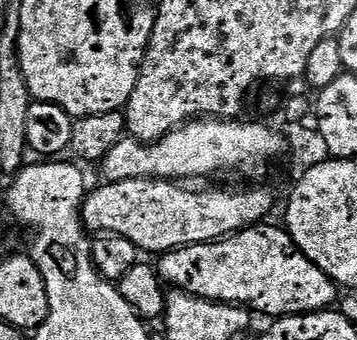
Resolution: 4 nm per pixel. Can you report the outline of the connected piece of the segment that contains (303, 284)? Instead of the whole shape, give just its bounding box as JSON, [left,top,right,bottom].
[156,223,340,318]

